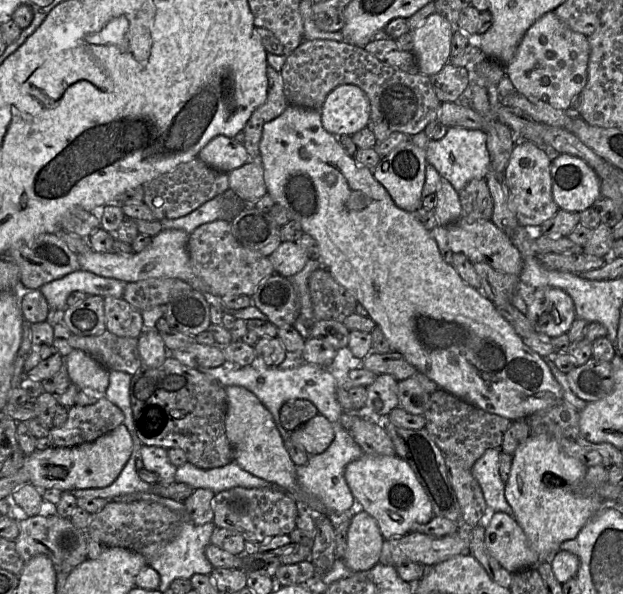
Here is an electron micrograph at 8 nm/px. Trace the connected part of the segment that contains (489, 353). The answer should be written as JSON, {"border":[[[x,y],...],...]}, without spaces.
{"border":[[[289,105],[280,116],[263,126],[259,149],[267,192],[275,203],[286,210],[290,220],[297,221],[303,232],[311,235],[317,241],[322,266],[331,273],[337,283],[352,293],[358,303],[366,309],[367,315],[381,328],[392,351],[402,354],[411,365],[433,380],[440,389],[484,411],[511,421],[525,419],[540,410],[564,401],[563,389],[554,378],[547,359],[529,348],[510,323],[500,315],[496,306],[478,289],[467,284],[454,267],[444,261],[436,241],[430,231],[419,221],[417,215],[414,212],[400,209],[387,190],[374,178],[372,169],[359,165],[354,157],[346,154],[337,137],[324,129],[318,110]]]}

